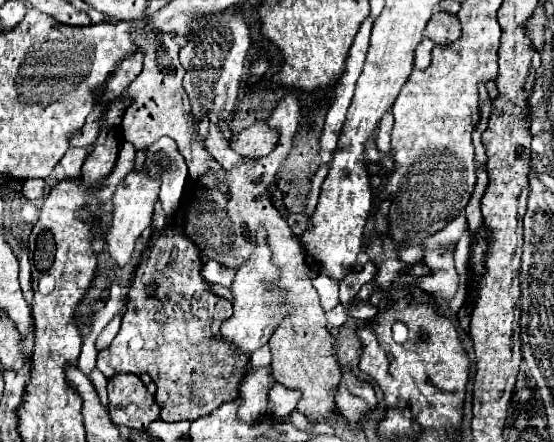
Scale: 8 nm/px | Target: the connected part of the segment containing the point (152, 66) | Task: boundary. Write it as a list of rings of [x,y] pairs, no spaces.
[[[134,30],[134,34],[130,36],[134,38],[134,42],[138,42],[138,46],[142,46],[140,52],[144,54],[144,68],[138,78],[122,92],[122,96],[130,100],[122,118],[124,142],[130,142],[136,150],[144,150],[162,136],[174,138],[178,148],[182,150],[182,156],[186,158],[190,182],[194,184],[208,168],[218,170],[222,166],[218,166],[218,162],[206,152],[206,148],[202,146],[202,138],[196,136],[192,130],[194,118],[188,94],[182,86],[184,68],[178,60],[180,46],[174,42],[176,34],[162,34],[162,38],[154,38],[154,30]]]

